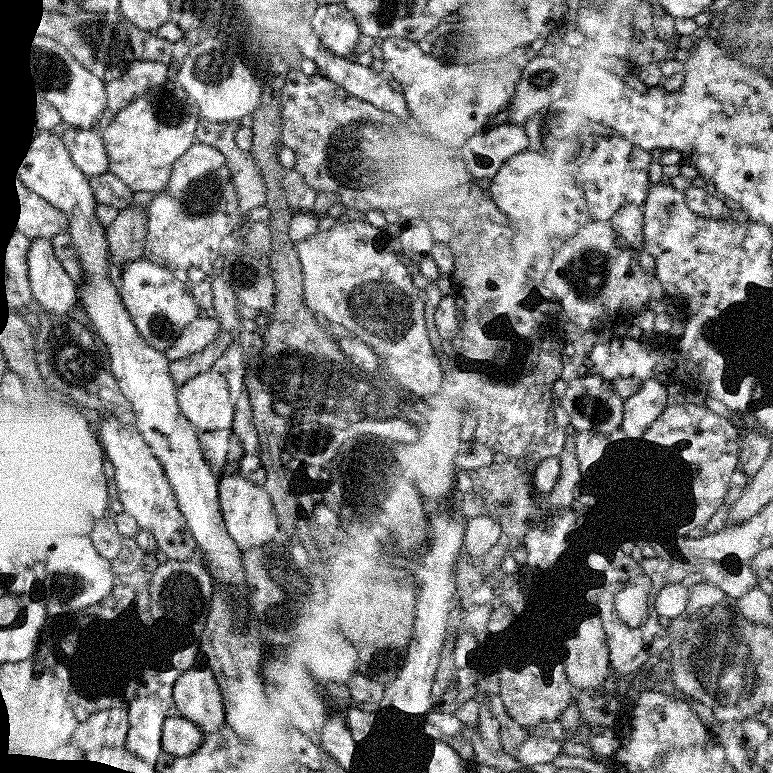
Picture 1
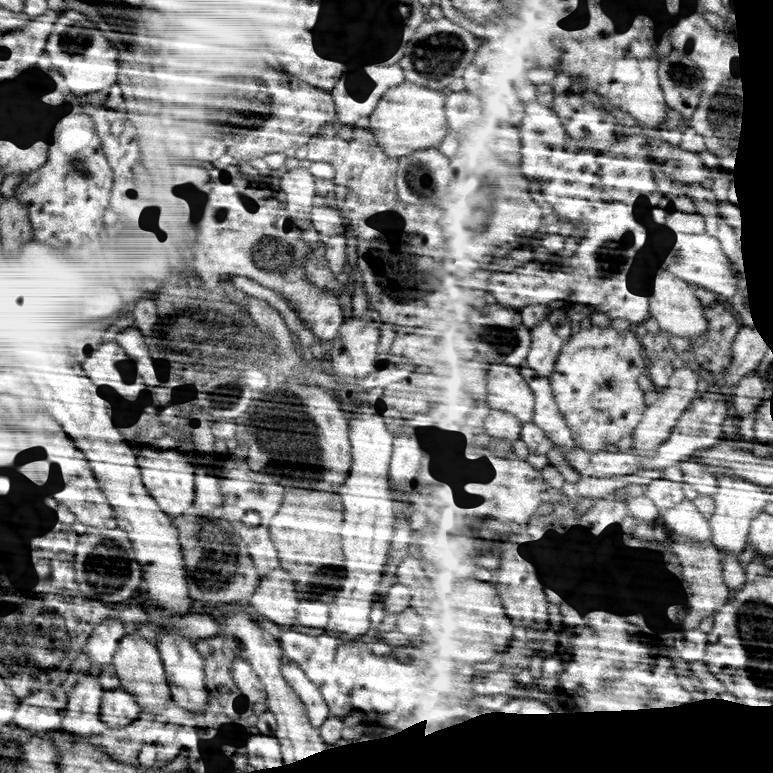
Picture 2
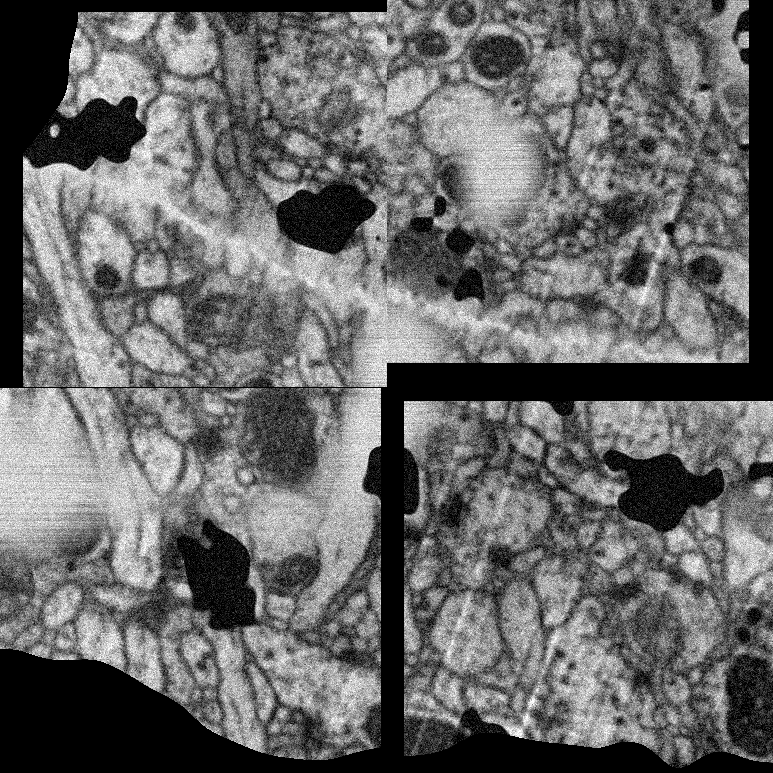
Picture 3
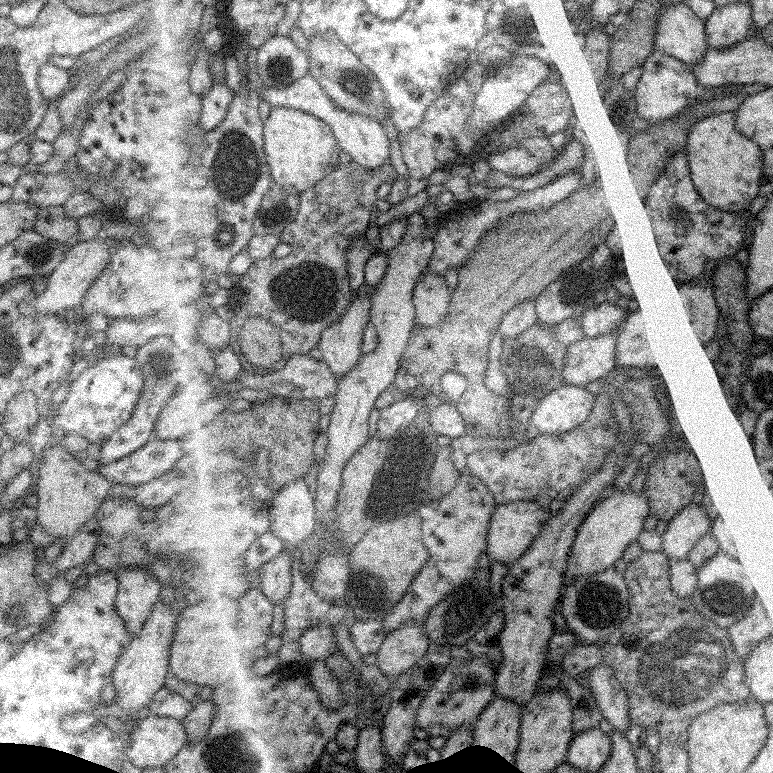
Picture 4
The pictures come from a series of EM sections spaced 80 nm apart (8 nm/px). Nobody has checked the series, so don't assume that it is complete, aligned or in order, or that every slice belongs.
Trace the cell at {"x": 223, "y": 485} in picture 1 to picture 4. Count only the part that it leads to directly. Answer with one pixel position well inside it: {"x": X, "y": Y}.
{"x": 514, "y": 527}

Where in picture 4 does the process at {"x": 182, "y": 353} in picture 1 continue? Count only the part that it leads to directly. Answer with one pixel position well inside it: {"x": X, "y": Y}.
{"x": 603, "y": 319}

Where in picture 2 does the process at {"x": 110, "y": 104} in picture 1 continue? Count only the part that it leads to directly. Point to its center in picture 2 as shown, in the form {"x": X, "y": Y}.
{"x": 20, "y": 49}

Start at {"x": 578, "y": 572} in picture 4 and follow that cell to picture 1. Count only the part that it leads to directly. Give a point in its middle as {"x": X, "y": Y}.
{"x": 148, "y": 497}

